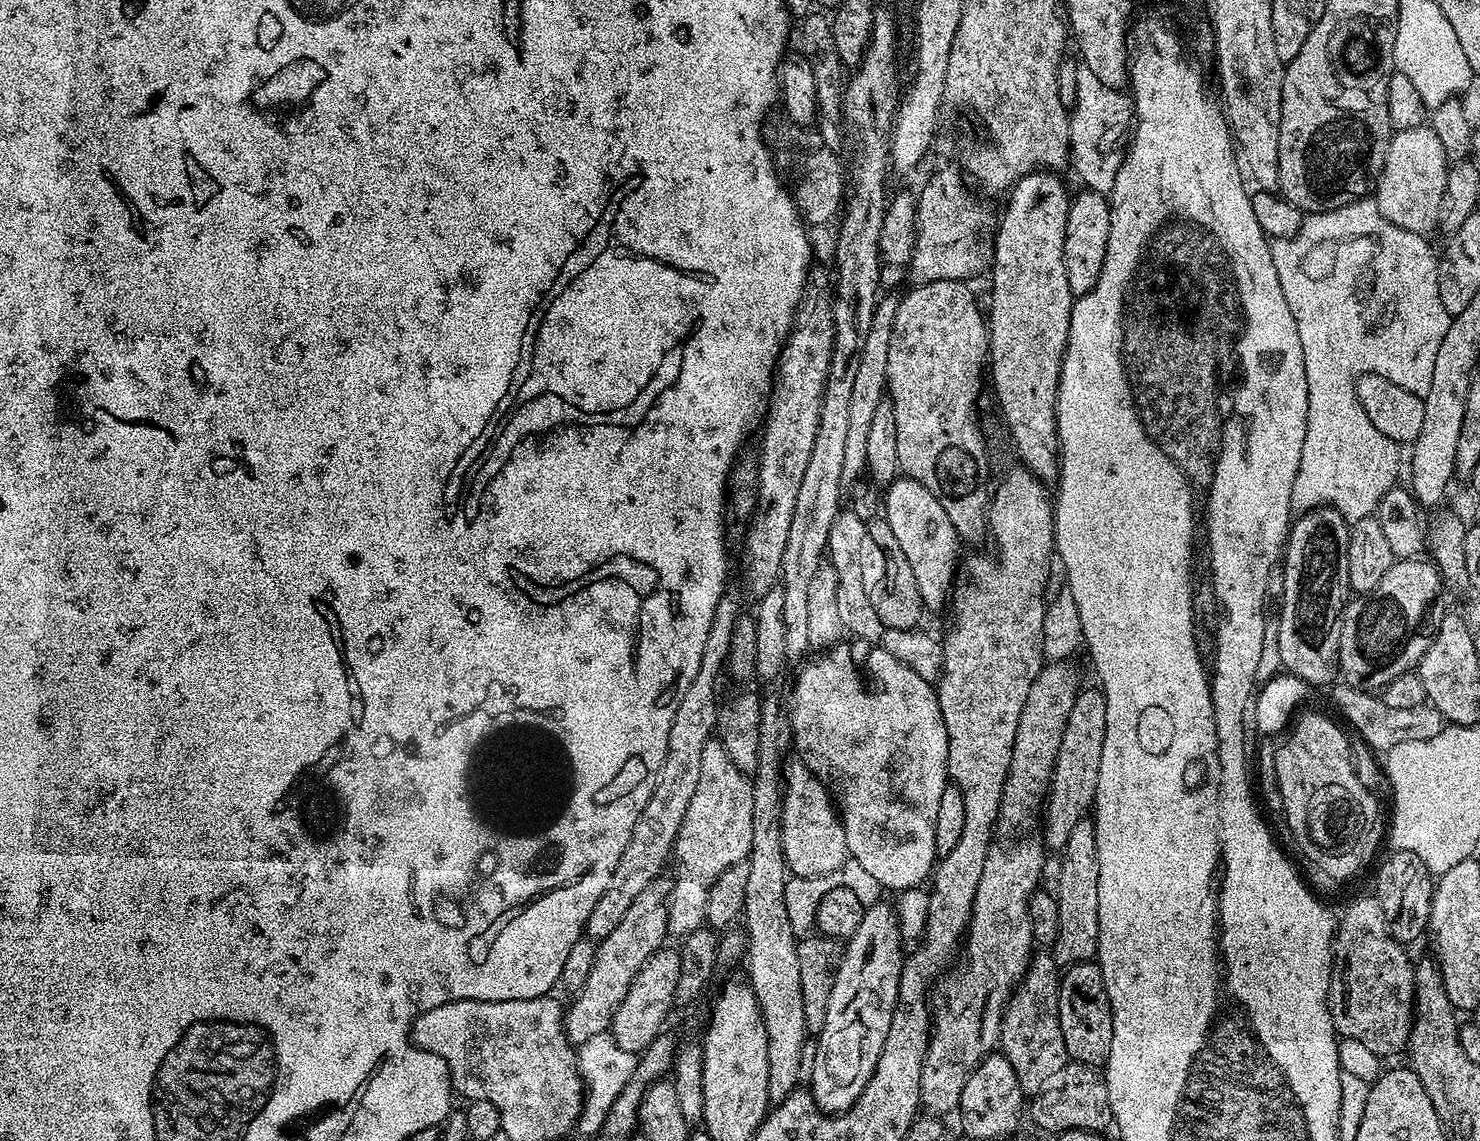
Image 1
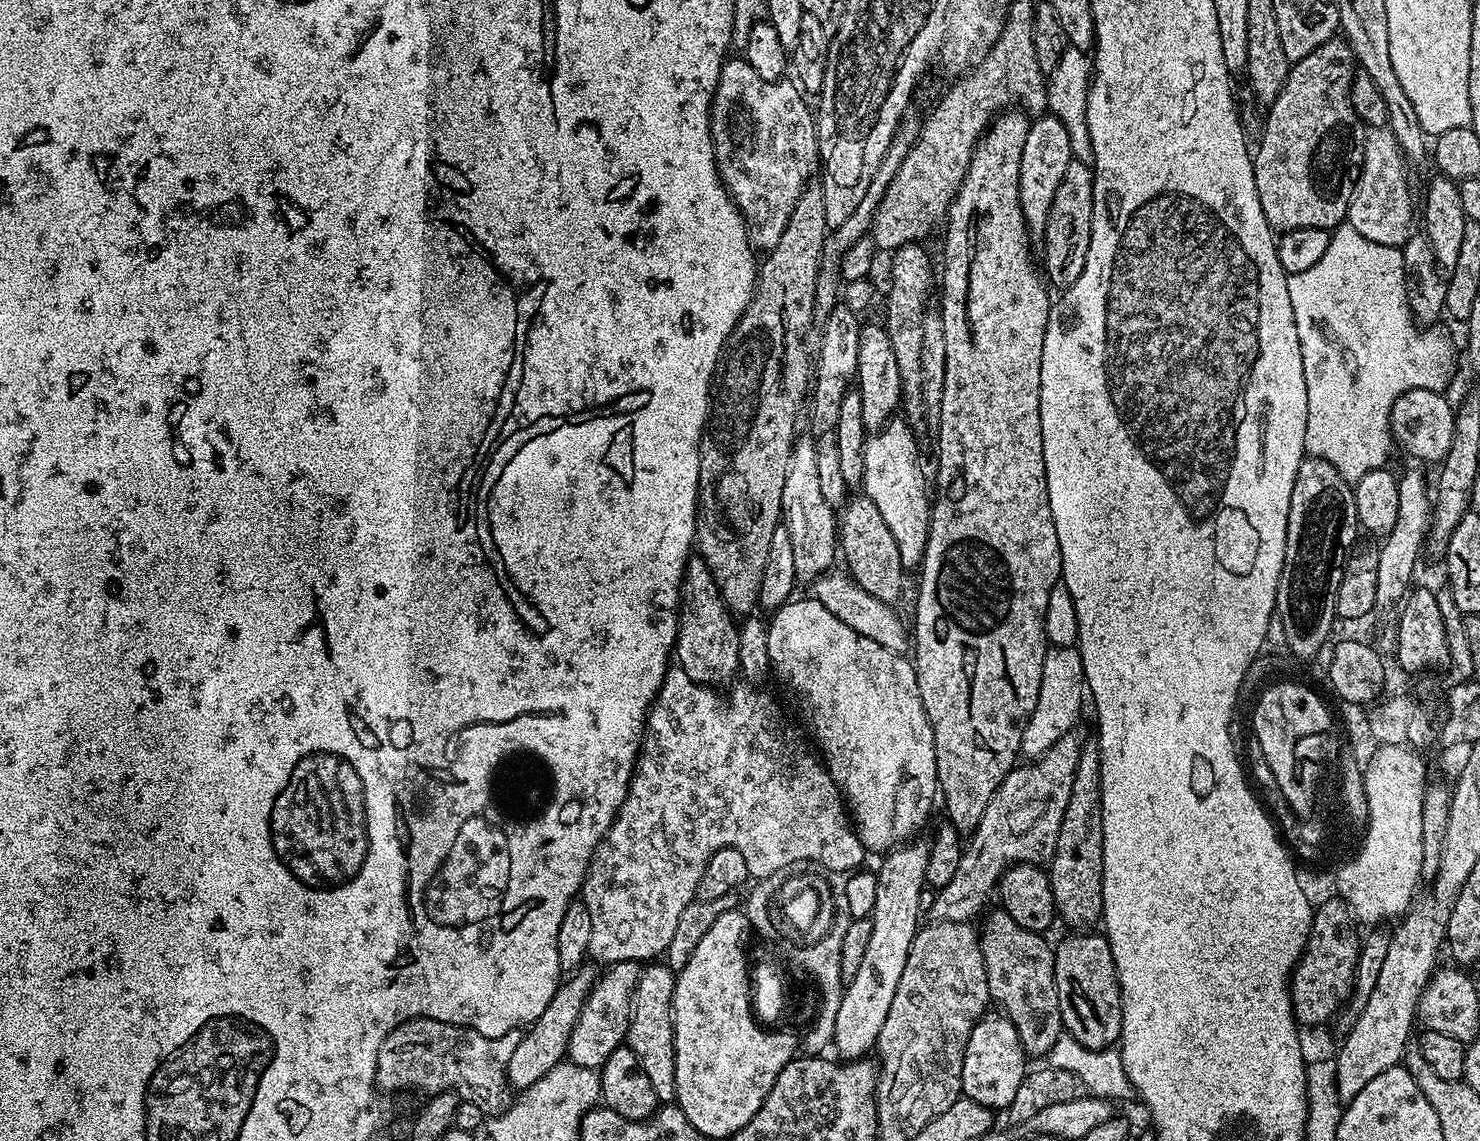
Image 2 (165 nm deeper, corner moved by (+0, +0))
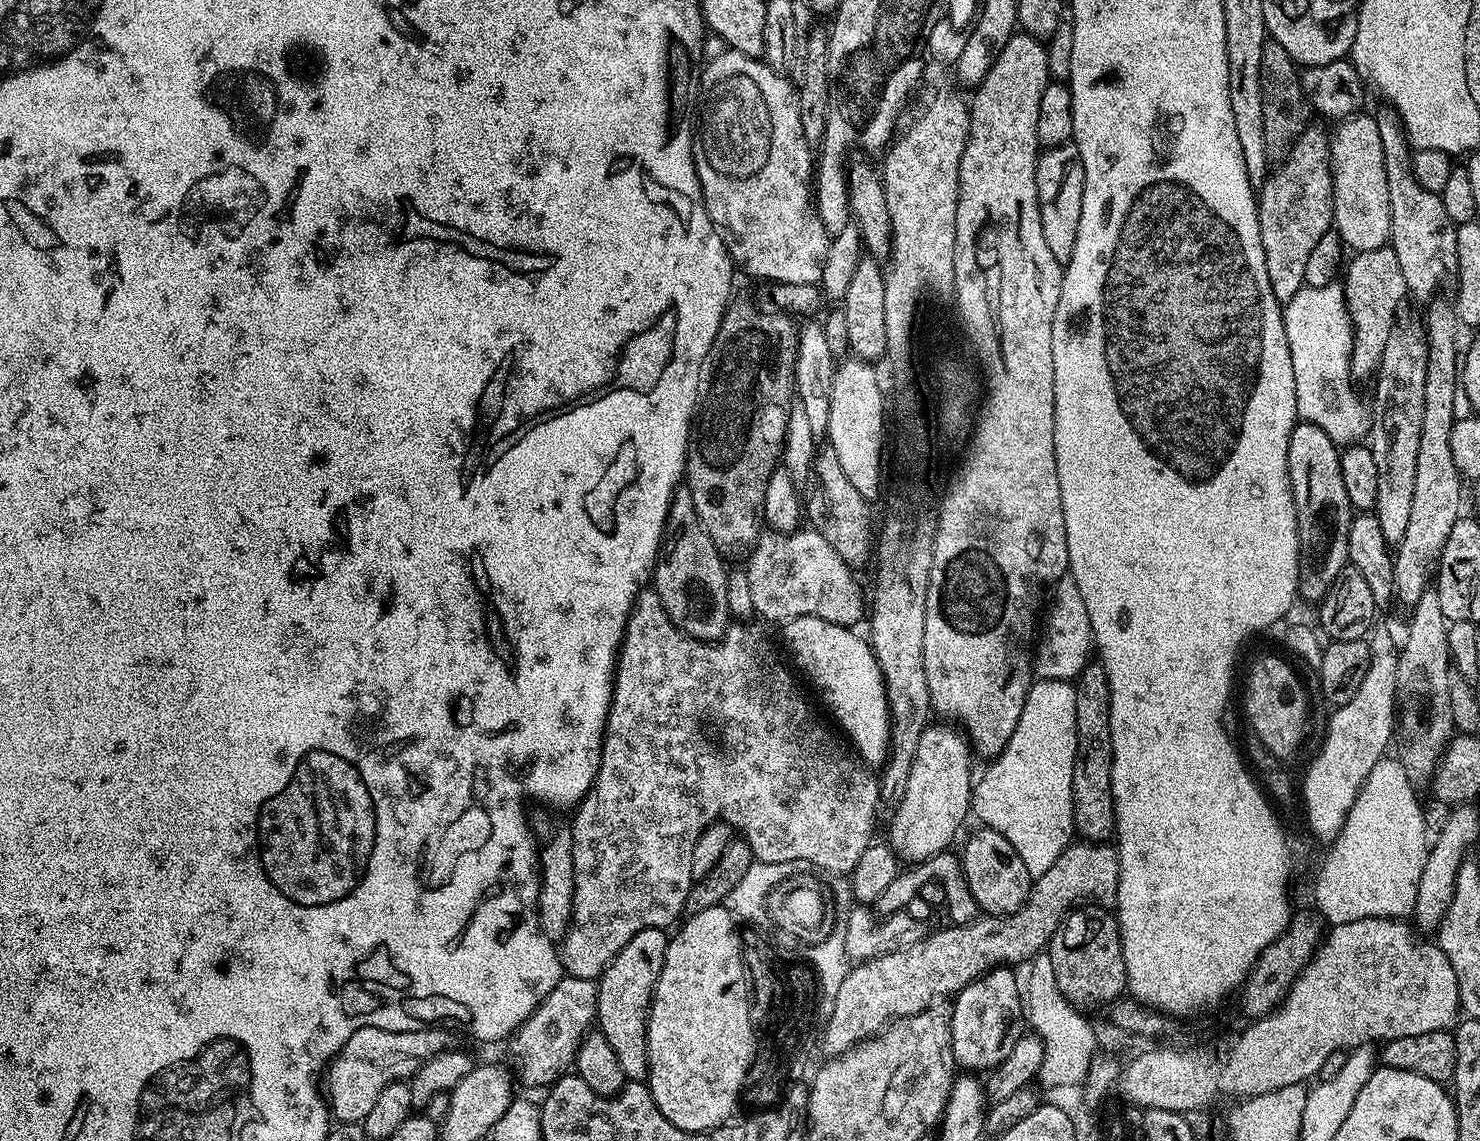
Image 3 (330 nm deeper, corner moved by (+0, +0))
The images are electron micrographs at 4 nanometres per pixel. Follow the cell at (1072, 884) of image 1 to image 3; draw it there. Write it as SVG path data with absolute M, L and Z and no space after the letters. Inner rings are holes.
M1090 662L1074 681L1076 685L1076 757L1074 758L1075 835L1084 842L1108 842L1116 831L1112 797L1112 739L1108 675L1098 662Z

